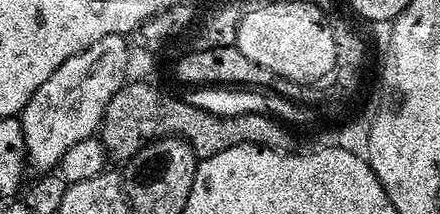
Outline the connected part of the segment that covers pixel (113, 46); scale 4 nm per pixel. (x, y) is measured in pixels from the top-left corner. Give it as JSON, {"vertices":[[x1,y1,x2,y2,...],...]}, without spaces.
{"vertices":[[109,35,64,61,29,98,19,114,24,133,26,161,33,174,51,172,64,153,77,141,91,138,99,130,108,101,125,86,129,44,121,35]]}

